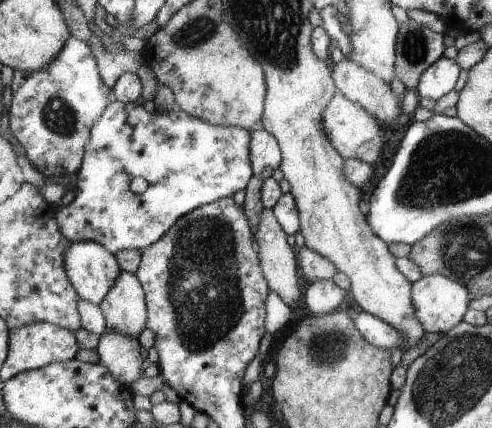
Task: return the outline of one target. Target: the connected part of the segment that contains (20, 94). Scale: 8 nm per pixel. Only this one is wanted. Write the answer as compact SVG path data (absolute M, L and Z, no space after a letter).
M73 34L72 40L64 48L60 58L52 64L52 68L44 72L17 70L14 74L12 84L14 98L9 124L15 136L27 149L32 165L46 178L78 175L84 166L87 144L92 138L93 128L114 101L114 90L108 84L104 84L99 58L94 56L94 50L84 40L80 40L80 37Z

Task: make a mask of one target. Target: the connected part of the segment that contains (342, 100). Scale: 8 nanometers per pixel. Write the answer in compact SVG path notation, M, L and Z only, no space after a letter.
M336 92L335 98L328 103L323 114L324 132L330 138L331 144L335 146L336 152L339 152L344 160L358 159L371 163L380 158L382 146L384 146L384 132L378 124L378 119L366 108L360 108L360 105L348 100L347 96Z

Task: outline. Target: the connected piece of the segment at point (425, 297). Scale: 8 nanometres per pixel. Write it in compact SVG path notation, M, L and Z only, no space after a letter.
M441 274L423 275L419 278L411 287L411 299L414 301L415 316L423 325L425 332L438 332L438 334L451 331L462 321L471 301L470 289L467 285L450 280Z

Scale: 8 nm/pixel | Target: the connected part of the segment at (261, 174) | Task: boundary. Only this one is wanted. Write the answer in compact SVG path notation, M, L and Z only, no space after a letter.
M266 128L251 136L251 167L256 178L265 181L281 164L281 150L276 138Z

